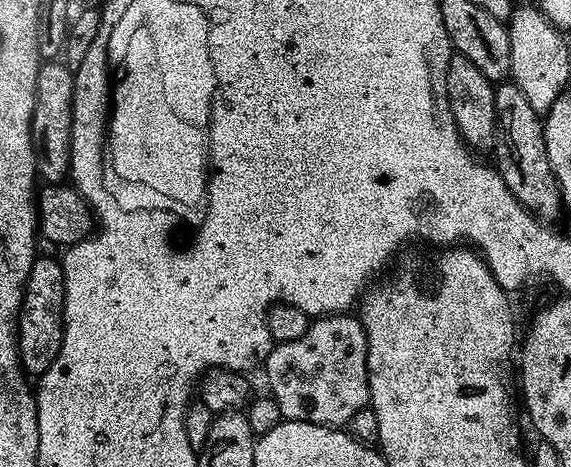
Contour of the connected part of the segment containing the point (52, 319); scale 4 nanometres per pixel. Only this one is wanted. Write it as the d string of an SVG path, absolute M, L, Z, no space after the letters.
M59 256L54 258L37 257L30 267L30 275L26 279L24 298L20 308L20 318L16 321L16 350L20 356L20 368L28 375L45 373L58 359L58 351L62 351L62 335L64 334L64 267Z

